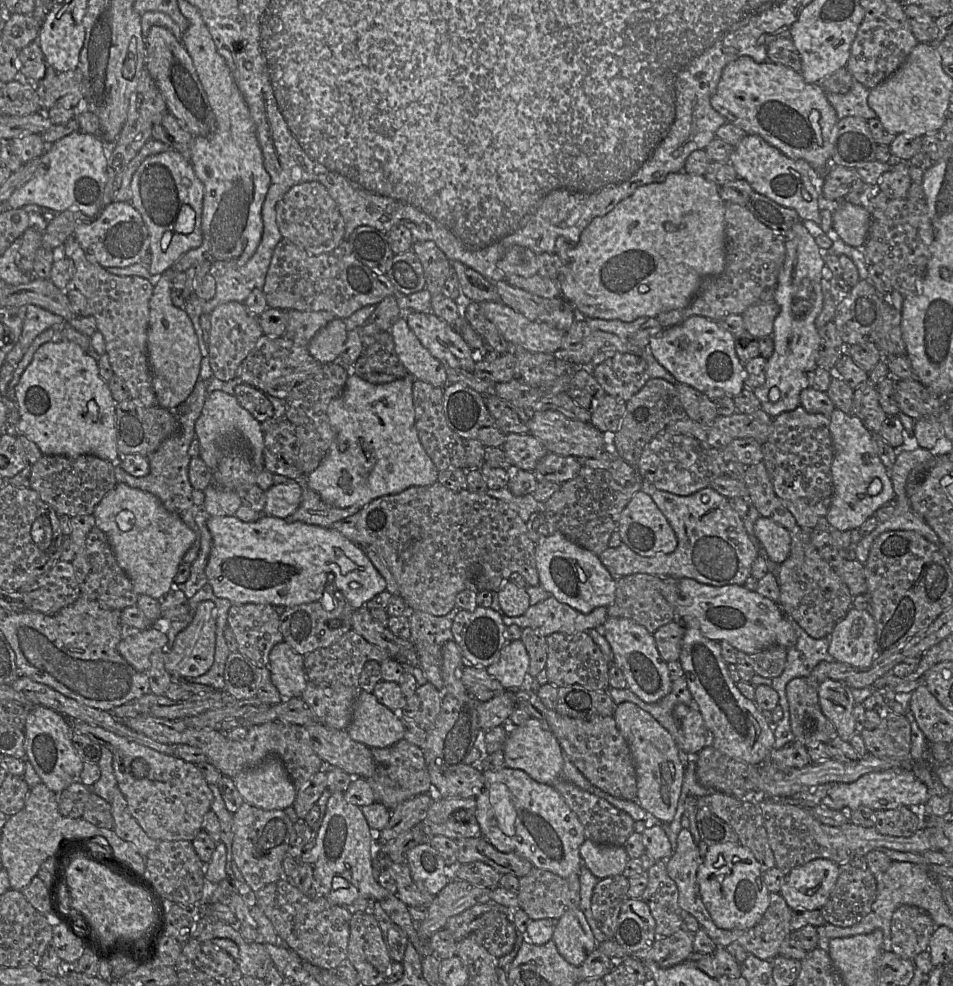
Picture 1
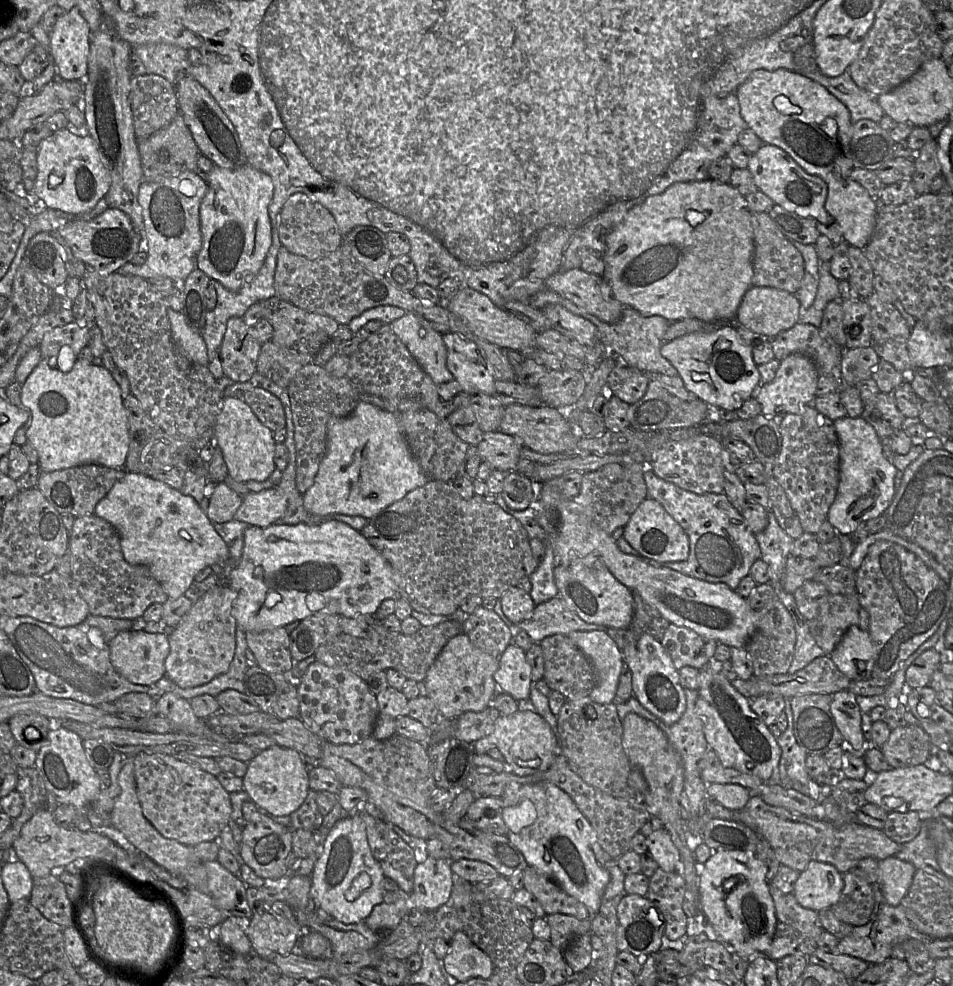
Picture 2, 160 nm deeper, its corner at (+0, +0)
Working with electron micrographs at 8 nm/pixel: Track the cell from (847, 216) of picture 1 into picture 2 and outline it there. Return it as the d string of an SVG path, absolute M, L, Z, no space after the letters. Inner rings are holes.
M787 69L755 70L739 86L737 98L747 128L751 129L763 143L786 152L805 172L818 176L826 182L828 187L826 211L841 227L844 241L851 246L865 249L874 232L879 206L876 199L850 176L854 166L850 158L852 122L847 107L819 83Z

